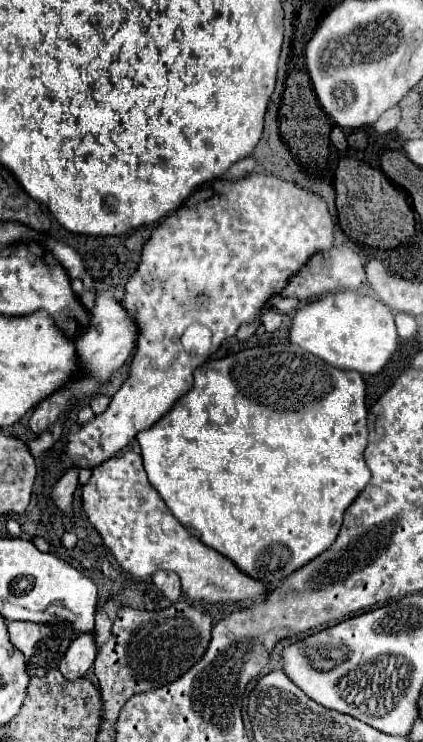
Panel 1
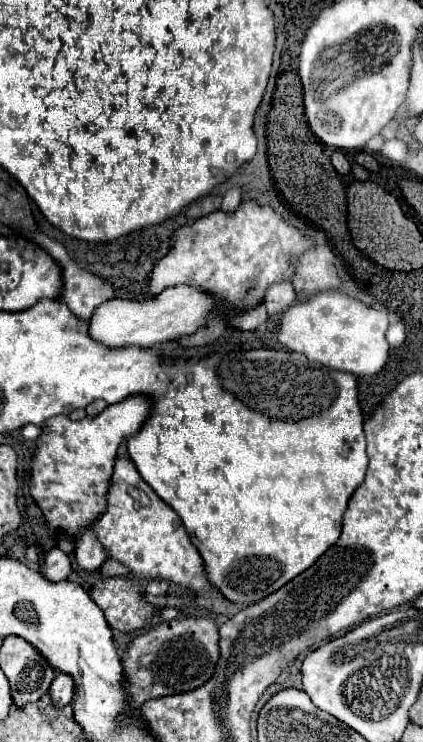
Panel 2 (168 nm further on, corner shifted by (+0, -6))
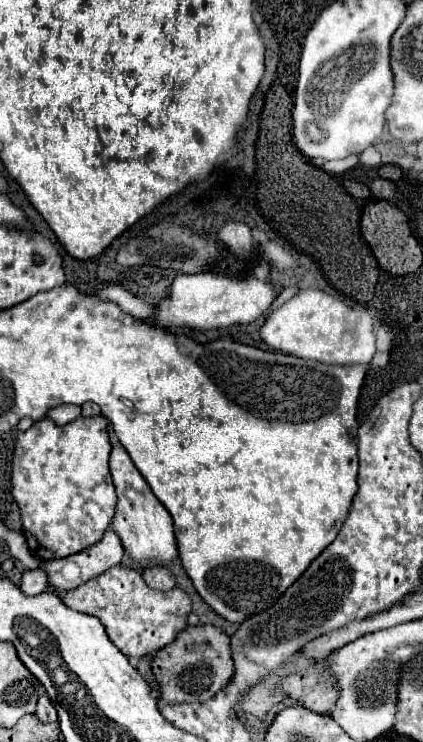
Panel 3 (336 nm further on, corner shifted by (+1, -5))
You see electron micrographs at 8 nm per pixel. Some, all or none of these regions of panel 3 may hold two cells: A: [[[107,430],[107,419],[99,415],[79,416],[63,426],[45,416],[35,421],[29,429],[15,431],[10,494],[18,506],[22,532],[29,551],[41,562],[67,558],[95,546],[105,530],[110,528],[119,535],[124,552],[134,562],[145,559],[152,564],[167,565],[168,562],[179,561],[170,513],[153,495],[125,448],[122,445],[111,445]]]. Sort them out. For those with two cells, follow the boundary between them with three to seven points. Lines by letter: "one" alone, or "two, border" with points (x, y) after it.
A: two, border (112, 446), (109, 451), (108, 469), (117, 499), (114, 515), (109, 524), (110, 527)

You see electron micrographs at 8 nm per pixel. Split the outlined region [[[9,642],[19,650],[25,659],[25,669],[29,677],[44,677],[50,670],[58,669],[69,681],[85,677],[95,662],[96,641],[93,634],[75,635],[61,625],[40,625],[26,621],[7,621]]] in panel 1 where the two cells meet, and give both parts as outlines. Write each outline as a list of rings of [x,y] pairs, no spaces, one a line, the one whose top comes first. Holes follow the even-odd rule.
[[[7,621],[9,642],[25,659],[29,677],[44,677],[68,651],[76,635],[61,625],[40,625],[26,621]]]
[[[93,634],[77,635],[74,641],[70,643],[64,658],[58,663],[57,669],[69,681],[85,677],[88,669],[95,662],[96,648]]]

